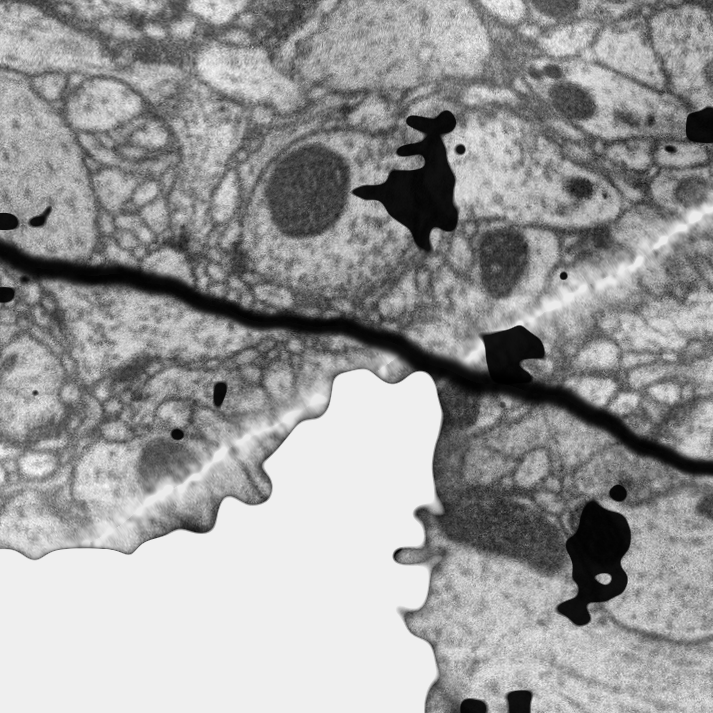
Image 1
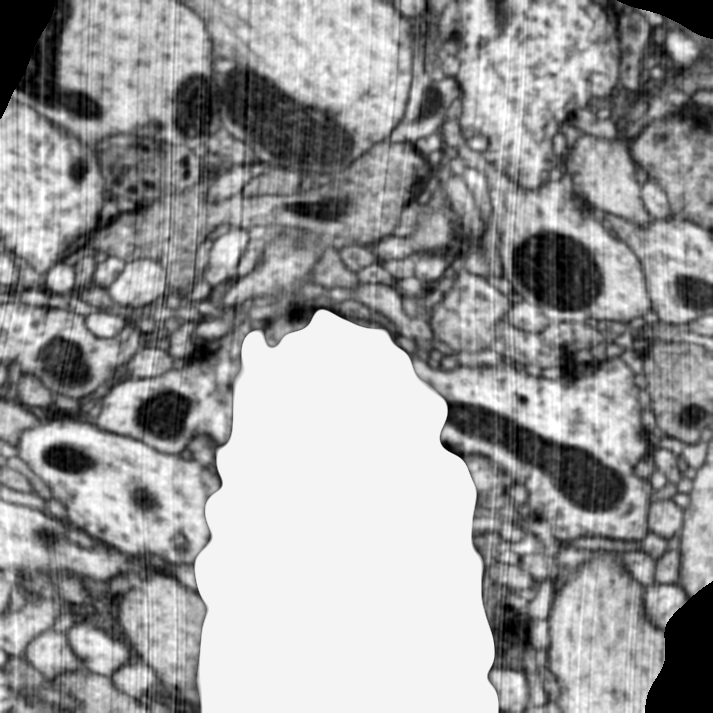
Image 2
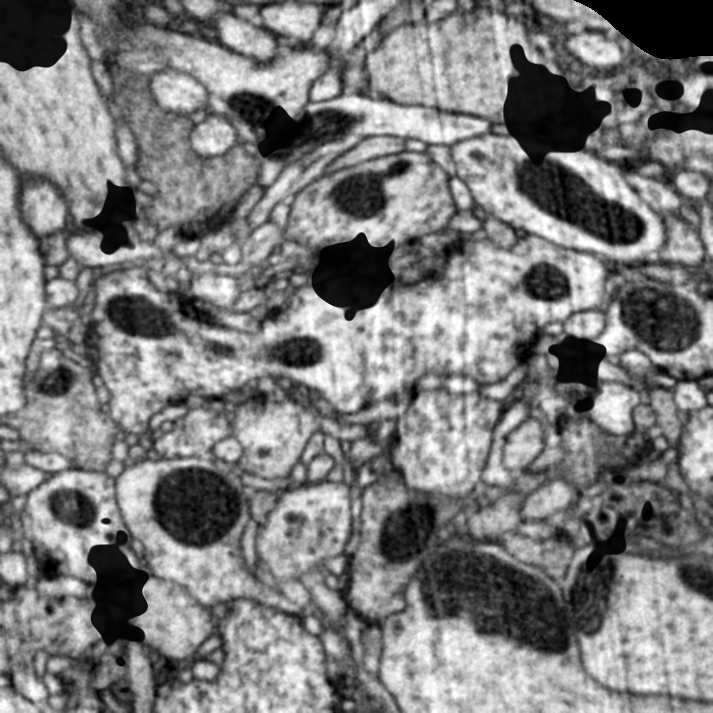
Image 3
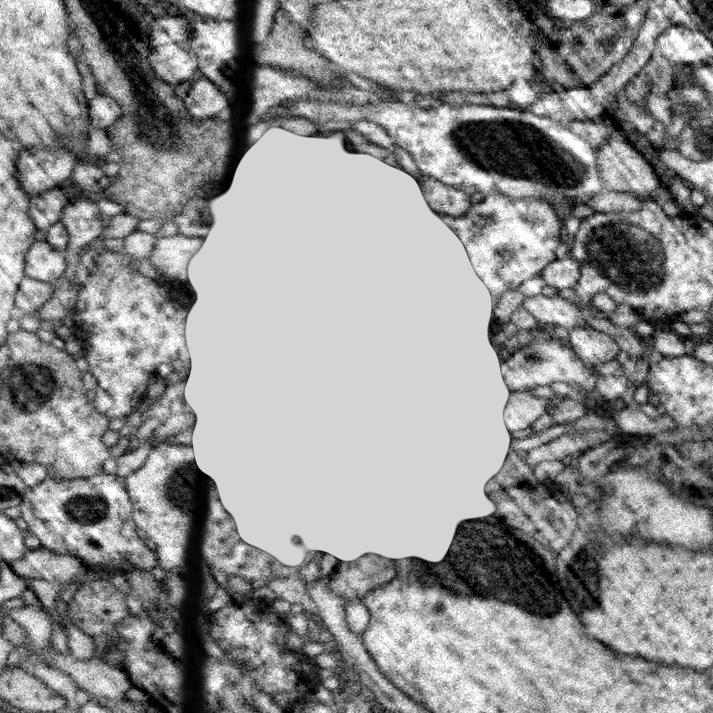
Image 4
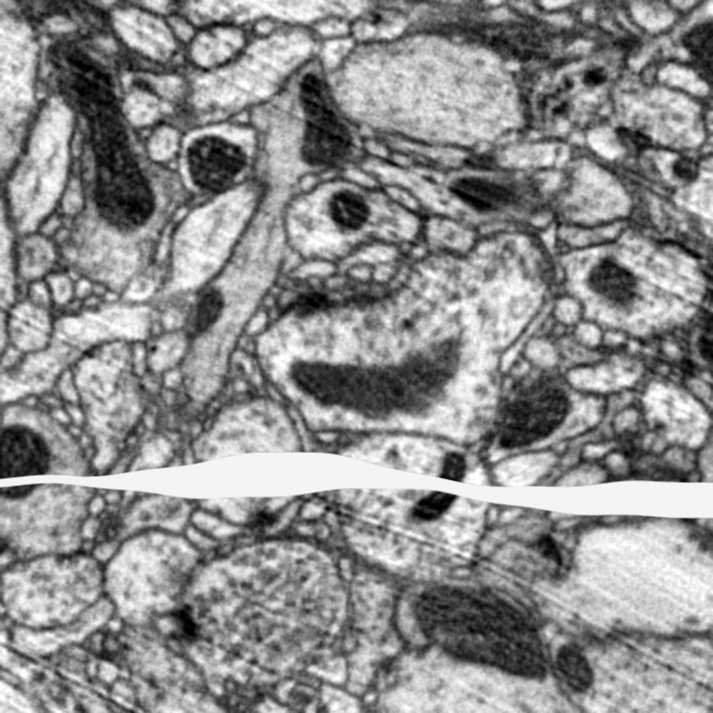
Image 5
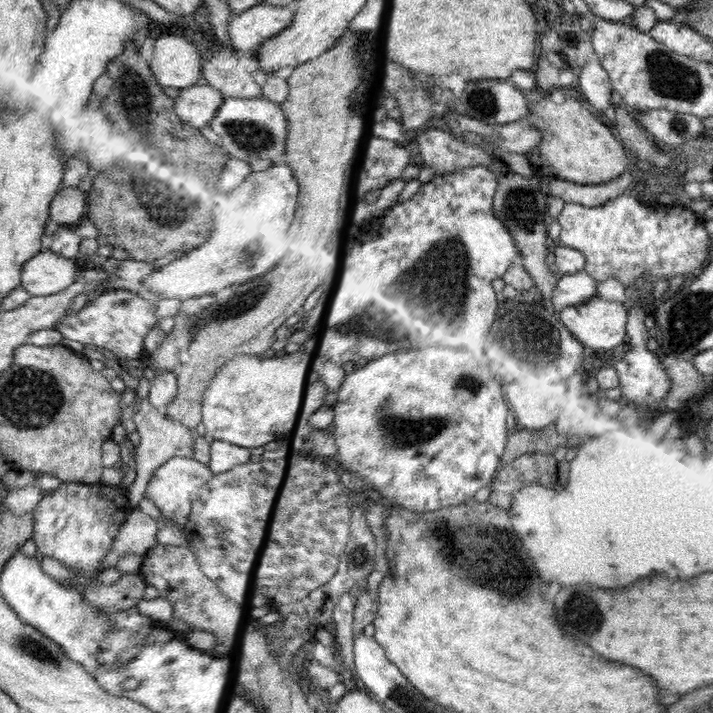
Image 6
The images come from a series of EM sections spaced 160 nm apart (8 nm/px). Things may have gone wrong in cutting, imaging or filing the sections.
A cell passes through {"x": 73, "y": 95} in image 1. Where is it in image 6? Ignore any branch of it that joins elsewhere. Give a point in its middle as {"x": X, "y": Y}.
{"x": 177, "y": 66}

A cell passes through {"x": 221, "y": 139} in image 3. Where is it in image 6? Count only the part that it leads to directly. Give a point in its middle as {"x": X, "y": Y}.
{"x": 197, "y": 107}

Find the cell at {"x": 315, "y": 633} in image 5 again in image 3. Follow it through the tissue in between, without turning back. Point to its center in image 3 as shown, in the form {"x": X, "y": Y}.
{"x": 312, "y": 523}

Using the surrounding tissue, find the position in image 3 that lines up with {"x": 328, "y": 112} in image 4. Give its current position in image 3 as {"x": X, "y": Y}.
{"x": 391, "y": 140}

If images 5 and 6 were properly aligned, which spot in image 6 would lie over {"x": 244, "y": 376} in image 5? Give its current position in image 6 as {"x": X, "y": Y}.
{"x": 281, "y": 346}

